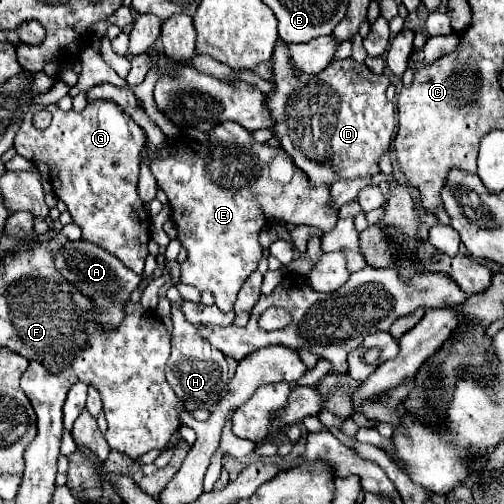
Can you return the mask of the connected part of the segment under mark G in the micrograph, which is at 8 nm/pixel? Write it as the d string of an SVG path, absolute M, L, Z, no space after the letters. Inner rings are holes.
M91 101L83 111L61 111L57 105L31 105L15 137L15 151L33 163L45 163L49 167L49 177L53 183L53 193L67 205L67 211L83 231L83 239L91 241L111 255L119 257L137 275L143 275L145 259L149 255L147 243L151 239L149 215L137 195L137 179L141 165L141 151L147 145L145 131L115 103L111 101ZM47 109L53 115L51 125L39 131L31 125L33 113Z

